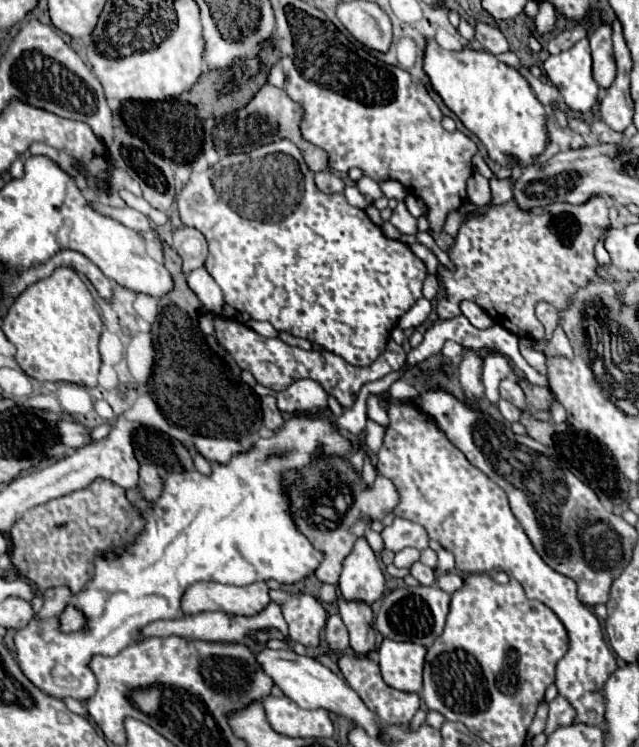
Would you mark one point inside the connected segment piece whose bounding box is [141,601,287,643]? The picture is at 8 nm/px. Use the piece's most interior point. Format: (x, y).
(217, 626)

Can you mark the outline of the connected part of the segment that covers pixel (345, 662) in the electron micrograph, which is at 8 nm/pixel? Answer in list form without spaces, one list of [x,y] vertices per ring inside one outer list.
[[[353,651],[349,653],[341,653],[339,655],[339,669],[345,677],[345,681],[349,683],[349,687],[361,697],[361,701],[385,723],[391,723],[391,725],[405,725],[413,719],[413,715],[417,713],[419,709],[419,695],[417,693],[405,693],[405,691],[399,691],[399,689],[393,689],[389,687],[383,677],[381,677],[381,671],[379,671],[379,665],[373,657],[361,657],[361,655],[355,655]]]

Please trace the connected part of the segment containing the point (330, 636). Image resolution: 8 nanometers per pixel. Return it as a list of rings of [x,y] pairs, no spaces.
[[[331,615],[327,619],[327,627],[325,627],[325,639],[331,651],[341,653],[343,649],[349,647],[349,631],[345,627],[345,623],[341,621],[339,615]]]

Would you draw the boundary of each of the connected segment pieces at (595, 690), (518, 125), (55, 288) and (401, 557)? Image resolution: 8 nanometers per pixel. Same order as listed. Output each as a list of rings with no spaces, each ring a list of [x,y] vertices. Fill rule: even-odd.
[[[415,403],[391,405],[389,427],[377,459],[377,471],[391,479],[399,493],[399,503],[393,509],[395,517],[423,525],[431,539],[439,541],[455,555],[457,571],[467,575],[501,569],[523,585],[529,599],[545,603],[561,619],[569,635],[569,649],[557,661],[555,685],[559,695],[575,705],[575,721],[599,725],[605,713],[603,695],[599,691],[609,673],[617,669],[615,655],[603,641],[599,619],[577,599],[577,583],[551,569],[535,551],[523,527],[511,513],[507,493],[483,471],[471,465],[447,439],[441,427]],[[443,501],[447,501],[447,505],[443,505]],[[463,501],[491,501],[491,505],[463,505]]]
[[[425,39],[423,71],[443,103],[479,137],[495,163],[503,167],[509,163],[531,165],[533,157],[543,153],[547,145],[545,107],[517,69],[507,67],[489,51],[475,51],[471,47],[447,51],[435,39]]]
[[[59,267],[51,277],[29,285],[9,307],[1,329],[17,347],[15,359],[29,377],[37,381],[71,381],[85,387],[97,385],[101,367],[97,345],[103,323],[87,285],[73,269]]]
[[[407,547],[407,549],[401,549],[401,551],[395,555],[395,561],[393,561],[393,563],[395,563],[397,567],[411,567],[415,561],[419,561],[419,551]]]

